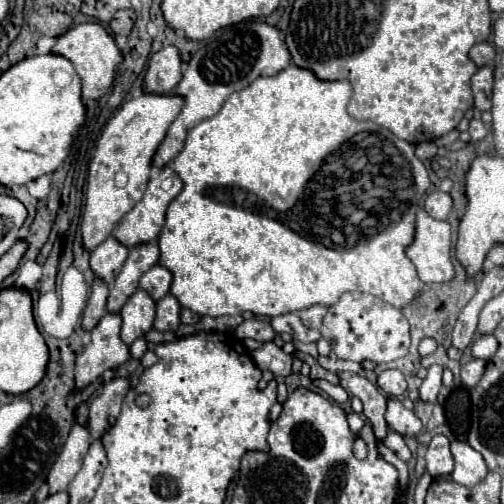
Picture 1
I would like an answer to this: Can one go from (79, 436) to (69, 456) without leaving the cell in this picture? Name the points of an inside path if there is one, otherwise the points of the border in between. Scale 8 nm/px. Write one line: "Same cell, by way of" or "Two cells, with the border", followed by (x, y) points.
Same cell, by way of (74, 446)

